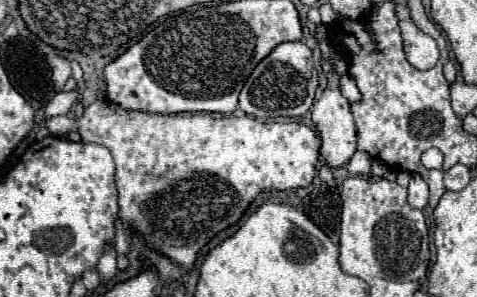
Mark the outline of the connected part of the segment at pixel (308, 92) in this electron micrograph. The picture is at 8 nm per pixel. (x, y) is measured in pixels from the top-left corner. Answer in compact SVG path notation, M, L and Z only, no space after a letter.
M284 42L278 44L248 76L242 92L240 92L240 110L254 118L296 118L304 116L316 94L316 68L312 60L312 50L302 42Z

